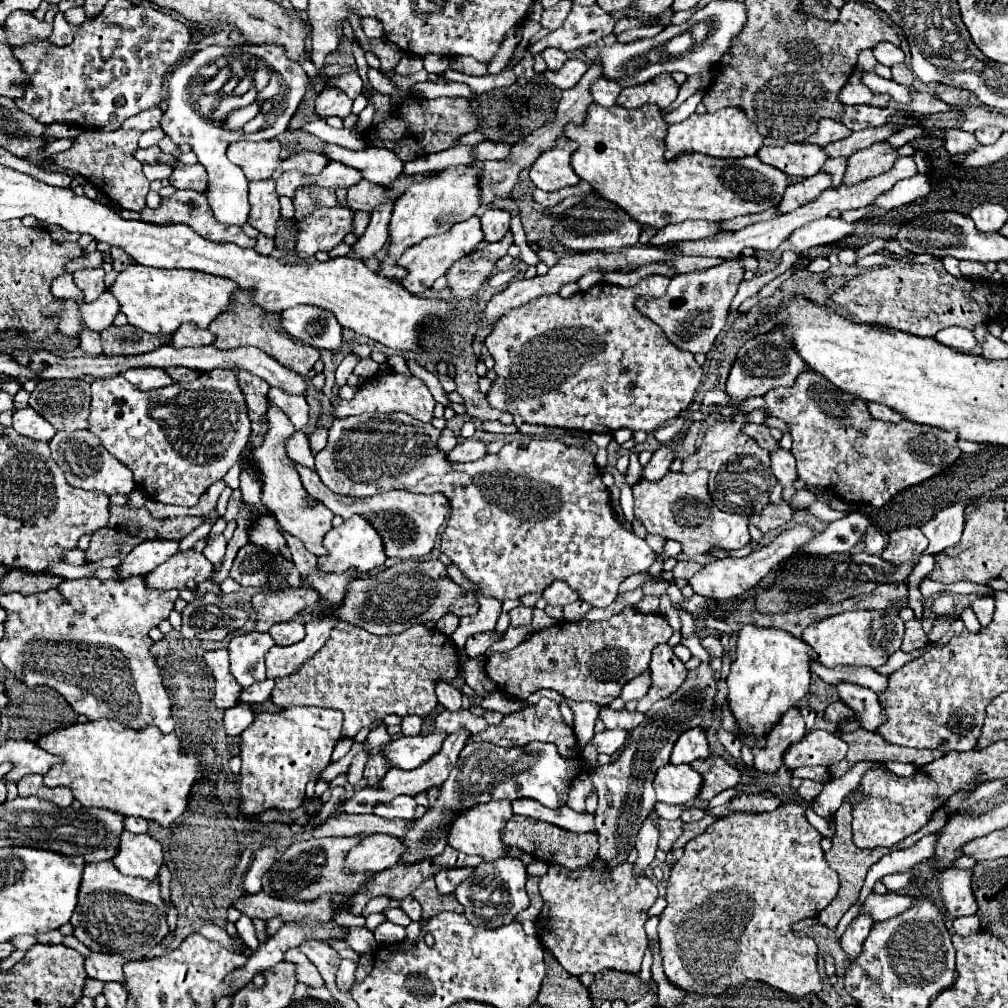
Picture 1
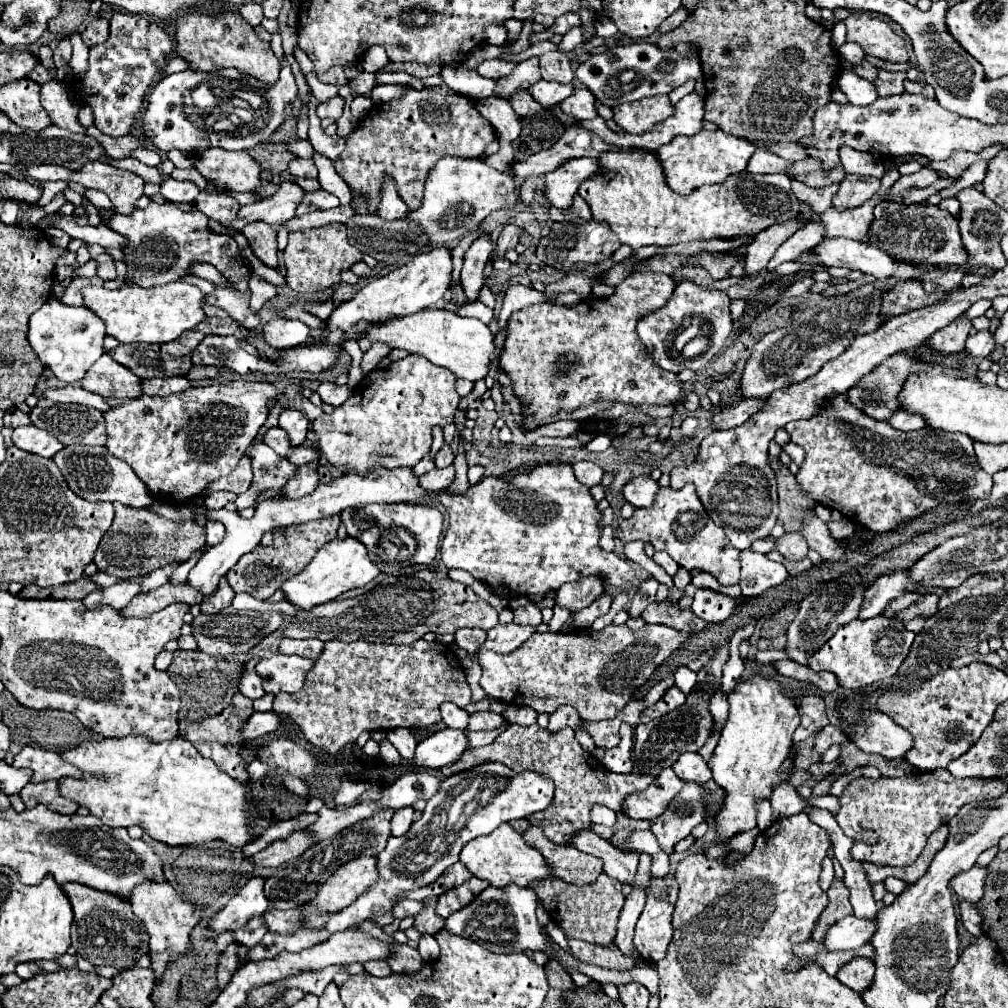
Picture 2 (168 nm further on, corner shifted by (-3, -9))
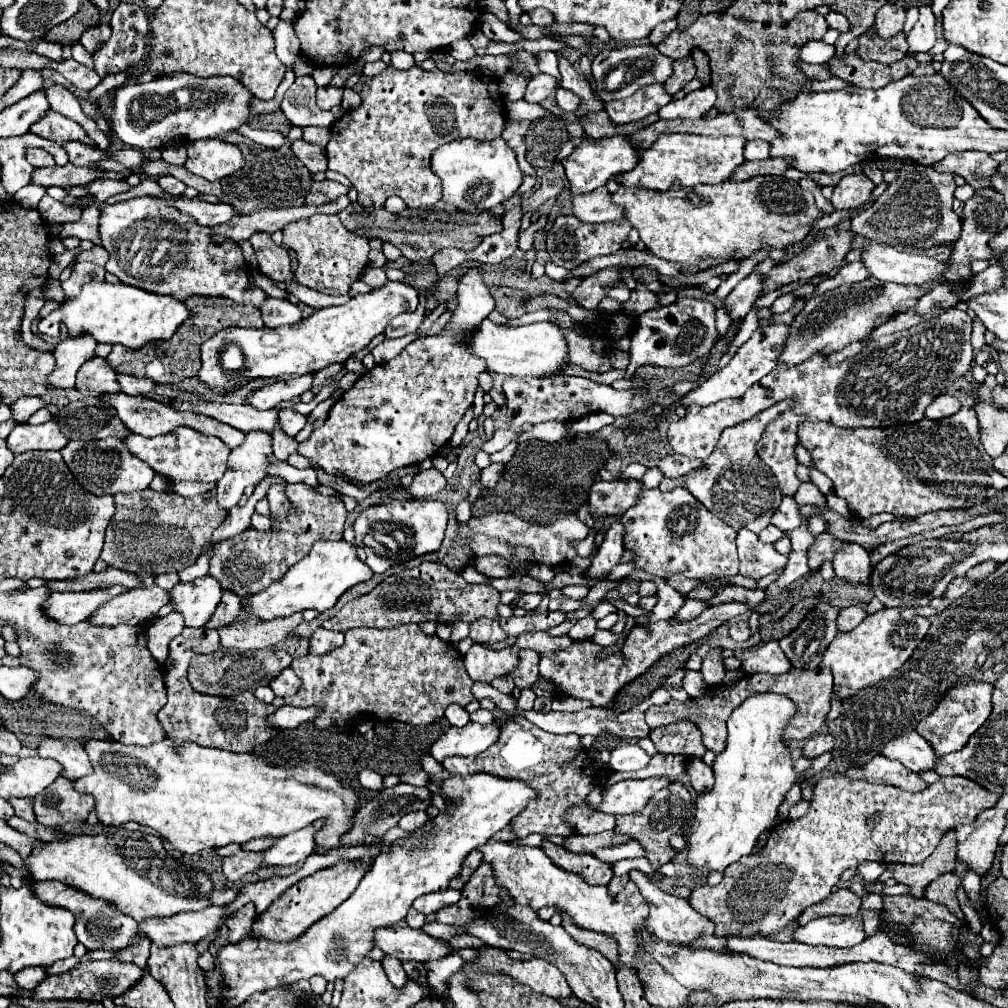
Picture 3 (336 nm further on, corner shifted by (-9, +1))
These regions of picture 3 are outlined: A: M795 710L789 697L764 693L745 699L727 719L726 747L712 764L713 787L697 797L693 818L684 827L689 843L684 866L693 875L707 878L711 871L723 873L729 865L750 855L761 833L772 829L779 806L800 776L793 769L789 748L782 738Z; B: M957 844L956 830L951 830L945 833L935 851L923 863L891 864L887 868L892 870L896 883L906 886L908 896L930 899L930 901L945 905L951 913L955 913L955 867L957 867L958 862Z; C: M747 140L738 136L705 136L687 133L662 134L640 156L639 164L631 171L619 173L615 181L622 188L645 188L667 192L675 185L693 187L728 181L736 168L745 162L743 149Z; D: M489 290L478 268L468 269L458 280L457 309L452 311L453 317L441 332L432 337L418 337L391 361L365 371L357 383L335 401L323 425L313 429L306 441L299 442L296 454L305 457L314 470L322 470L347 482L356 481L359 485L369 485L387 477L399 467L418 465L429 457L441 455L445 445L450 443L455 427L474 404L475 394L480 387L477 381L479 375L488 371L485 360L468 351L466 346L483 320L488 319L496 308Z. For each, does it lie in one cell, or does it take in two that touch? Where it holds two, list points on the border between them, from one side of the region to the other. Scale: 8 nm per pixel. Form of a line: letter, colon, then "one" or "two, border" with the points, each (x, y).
A: one
B: two, border (954, 872), (947, 872), (935, 878), (924, 889), (924, 896)
C: one
D: one

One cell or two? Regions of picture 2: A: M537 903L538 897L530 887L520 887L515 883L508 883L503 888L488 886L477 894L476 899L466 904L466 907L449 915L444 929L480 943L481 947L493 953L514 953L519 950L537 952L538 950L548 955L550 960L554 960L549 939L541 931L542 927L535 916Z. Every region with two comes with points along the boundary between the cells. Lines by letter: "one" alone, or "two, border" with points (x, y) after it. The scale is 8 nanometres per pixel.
A: one

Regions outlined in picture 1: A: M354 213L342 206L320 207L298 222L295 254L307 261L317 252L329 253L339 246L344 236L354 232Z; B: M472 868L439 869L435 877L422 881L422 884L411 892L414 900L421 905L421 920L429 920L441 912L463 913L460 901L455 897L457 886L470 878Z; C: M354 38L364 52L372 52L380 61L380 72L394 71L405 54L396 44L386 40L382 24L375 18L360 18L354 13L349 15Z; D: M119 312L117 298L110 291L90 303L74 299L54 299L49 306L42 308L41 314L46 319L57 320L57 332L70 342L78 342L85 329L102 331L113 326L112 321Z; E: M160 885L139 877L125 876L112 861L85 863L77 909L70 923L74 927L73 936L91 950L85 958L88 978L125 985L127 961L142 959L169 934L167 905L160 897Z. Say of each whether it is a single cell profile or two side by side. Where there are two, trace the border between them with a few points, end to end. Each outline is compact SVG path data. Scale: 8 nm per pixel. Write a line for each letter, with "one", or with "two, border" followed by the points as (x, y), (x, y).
A: one
B: two, border (435, 877), (434, 883), (442, 893), (454, 893)
C: two, border (361, 19), (361, 29), (368, 37), (382, 38)
D: one
E: two, border (91, 951), (117, 953), (127, 960)

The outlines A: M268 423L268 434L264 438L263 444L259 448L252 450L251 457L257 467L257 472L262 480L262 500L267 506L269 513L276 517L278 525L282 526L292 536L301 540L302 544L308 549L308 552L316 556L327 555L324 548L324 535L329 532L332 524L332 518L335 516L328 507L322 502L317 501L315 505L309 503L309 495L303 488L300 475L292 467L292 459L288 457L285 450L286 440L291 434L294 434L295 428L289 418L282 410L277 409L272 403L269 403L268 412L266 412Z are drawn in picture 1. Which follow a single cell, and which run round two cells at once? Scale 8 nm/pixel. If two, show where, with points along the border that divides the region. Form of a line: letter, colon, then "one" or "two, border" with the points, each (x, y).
A: one

